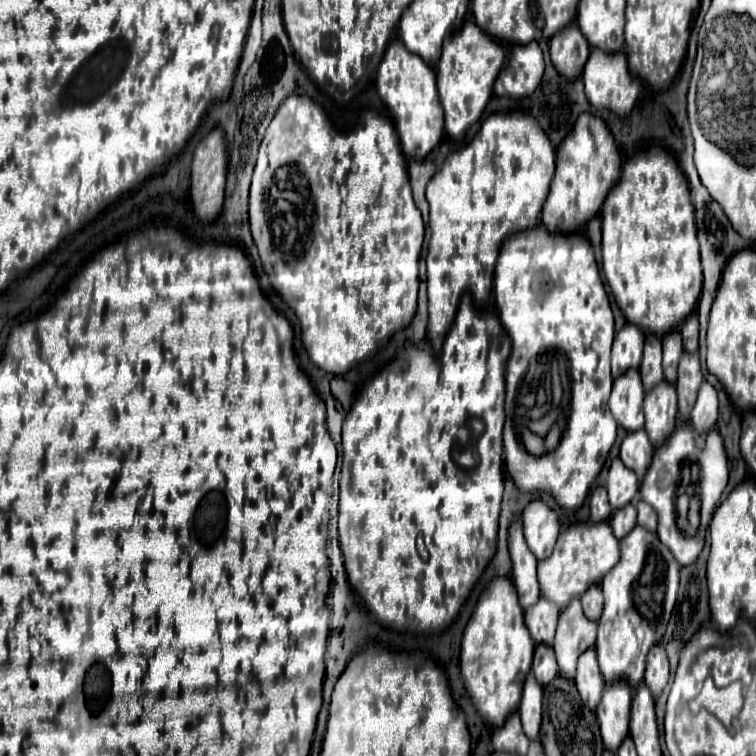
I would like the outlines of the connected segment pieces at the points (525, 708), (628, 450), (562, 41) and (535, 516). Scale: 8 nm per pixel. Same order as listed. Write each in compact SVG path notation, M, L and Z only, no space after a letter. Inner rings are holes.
M528 674L518 714L522 718L526 736L530 740L538 740L540 726L542 726L542 686L536 682L534 674Z
M644 430L630 432L620 446L620 460L626 464L626 468L636 472L640 482L652 462L652 456L654 456L654 448Z
M576 24L566 26L550 40L550 58L554 68L566 78L574 80L582 74L582 66L590 56L590 46Z
M532 500L522 512L522 530L528 548L536 556L538 562L550 556L554 542L560 532L560 522L554 510L550 510L544 502Z

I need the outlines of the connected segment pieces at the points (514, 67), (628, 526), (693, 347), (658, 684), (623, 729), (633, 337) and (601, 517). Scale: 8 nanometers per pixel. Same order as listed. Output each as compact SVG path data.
M536 42L516 46L512 50L508 66L502 70L494 84L494 94L506 98L526 98L536 90L542 74L544 58L540 46Z
M628 504L620 510L616 510L610 518L610 526L614 530L614 536L618 540L622 540L626 534L630 534L630 530L636 526L636 510L634 504Z
M690 316L682 326L680 334L684 340L684 350L686 352L696 352L698 350L698 318Z
M654 646L648 654L644 684L650 688L654 698L658 698L668 684L668 656L662 646Z
M626 682L606 686L602 702L596 712L606 750L616 752L618 746L622 744L622 738L626 738L630 720L630 702L632 702L632 690Z
M626 324L614 338L612 344L612 376L618 378L626 370L640 366L644 348L644 334L632 324Z
M596 488L590 496L590 520L592 522L606 522L612 514L612 508L608 504L606 488Z

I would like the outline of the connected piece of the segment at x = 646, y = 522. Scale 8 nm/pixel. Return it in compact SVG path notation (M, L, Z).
M642 500L636 502L636 510L638 510L638 524L640 526L646 526L646 530L650 532L656 532L658 528L658 516L654 512L654 508Z

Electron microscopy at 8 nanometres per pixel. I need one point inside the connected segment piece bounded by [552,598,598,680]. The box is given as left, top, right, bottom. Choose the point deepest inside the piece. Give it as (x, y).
(576, 634)

